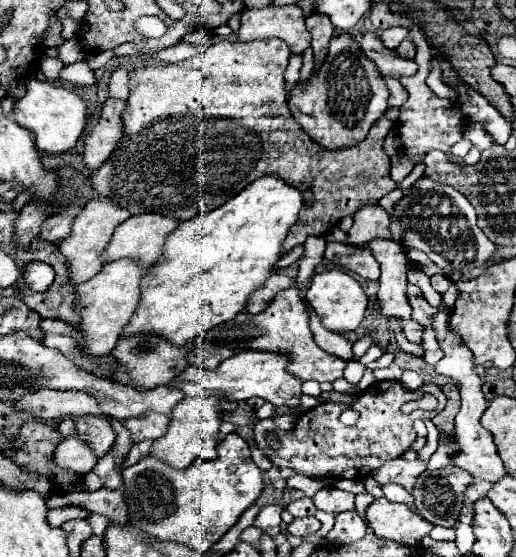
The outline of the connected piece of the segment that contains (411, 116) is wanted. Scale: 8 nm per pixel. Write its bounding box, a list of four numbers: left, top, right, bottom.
[398,21,466,155]

